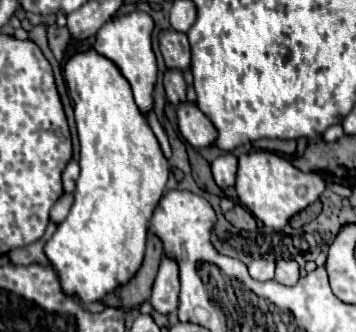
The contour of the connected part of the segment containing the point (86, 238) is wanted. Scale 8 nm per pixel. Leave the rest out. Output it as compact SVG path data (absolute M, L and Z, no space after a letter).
M94 49L88 53L76 53L66 61L64 75L70 97L74 99L76 129L80 139L80 177L76 181L72 209L68 217L58 223L56 233L44 245L44 253L58 275L62 293L72 299L78 297L82 303L94 303L104 299L104 295L112 293L116 287L126 285L140 269L148 221L164 195L170 165L162 155L146 117L138 111L128 81L110 59L98 55Z

